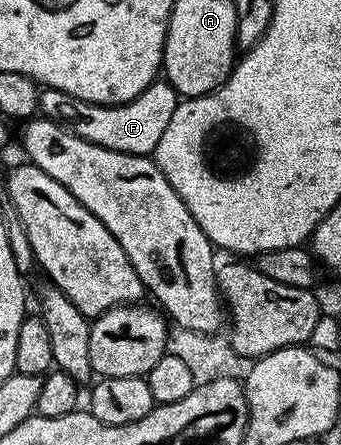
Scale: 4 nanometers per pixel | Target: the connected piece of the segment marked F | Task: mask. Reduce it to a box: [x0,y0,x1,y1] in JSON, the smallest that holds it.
[39,78,180,156]

